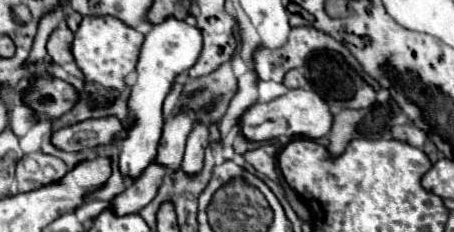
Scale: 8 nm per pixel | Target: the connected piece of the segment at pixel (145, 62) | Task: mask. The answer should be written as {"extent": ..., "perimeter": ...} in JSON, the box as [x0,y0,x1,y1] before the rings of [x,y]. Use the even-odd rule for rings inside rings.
{"extent":[119,17,201,179],"perimeter":[[[173,17],[161,25],[153,25],[145,37],[137,63],[137,81],[129,95],[129,121],[133,127],[127,131],[127,137],[123,137],[119,155],[119,171],[125,179],[137,179],[155,161],[163,129],[163,101],[171,89],[173,79],[195,65],[201,55],[201,45],[201,31]]]}

